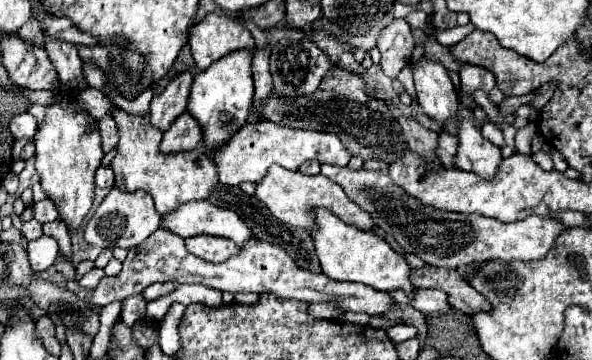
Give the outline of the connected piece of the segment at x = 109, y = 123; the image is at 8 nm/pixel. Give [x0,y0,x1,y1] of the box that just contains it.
[99,116,119,152]

